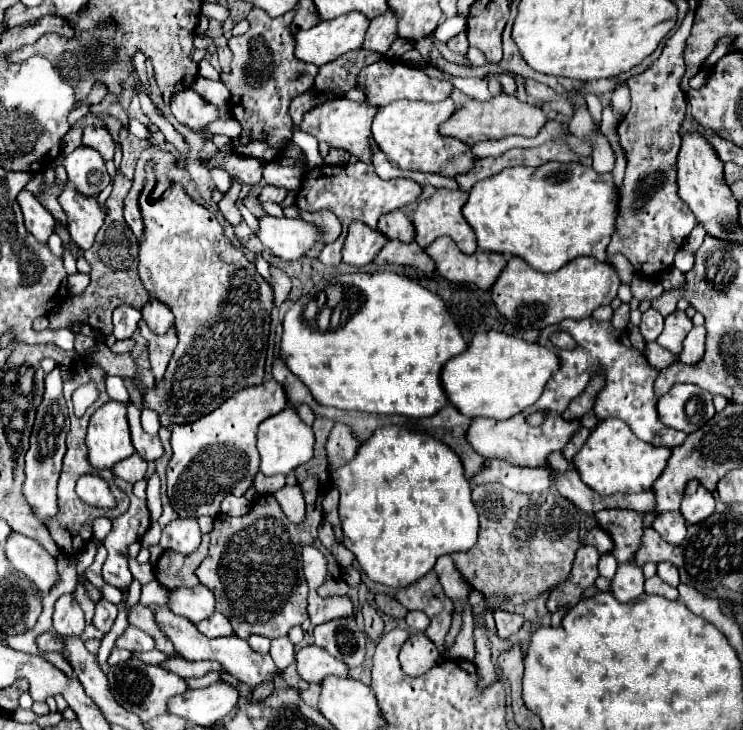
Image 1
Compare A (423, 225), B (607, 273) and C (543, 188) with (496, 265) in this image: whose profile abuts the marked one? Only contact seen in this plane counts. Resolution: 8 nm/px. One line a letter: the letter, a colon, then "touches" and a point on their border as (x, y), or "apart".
A: touches (455, 243)
B: touches (500, 273)
C: touches (493, 251)

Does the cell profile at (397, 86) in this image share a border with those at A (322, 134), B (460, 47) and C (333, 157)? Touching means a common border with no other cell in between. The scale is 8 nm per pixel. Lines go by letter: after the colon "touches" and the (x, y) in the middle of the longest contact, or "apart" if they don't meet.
A: touches (372, 103)
B: apart
C: apart

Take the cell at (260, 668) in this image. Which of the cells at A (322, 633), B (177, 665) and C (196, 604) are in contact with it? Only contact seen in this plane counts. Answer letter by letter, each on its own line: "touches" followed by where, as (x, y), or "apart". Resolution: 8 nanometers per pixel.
A: apart
B: touches (200, 660)
C: touches (181, 615)

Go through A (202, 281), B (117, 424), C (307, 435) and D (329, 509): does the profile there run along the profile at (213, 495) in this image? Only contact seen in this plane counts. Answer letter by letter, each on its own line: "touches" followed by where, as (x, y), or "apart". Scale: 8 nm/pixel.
A: touches (216, 407)
B: apart
C: touches (256, 434)
D: apart

